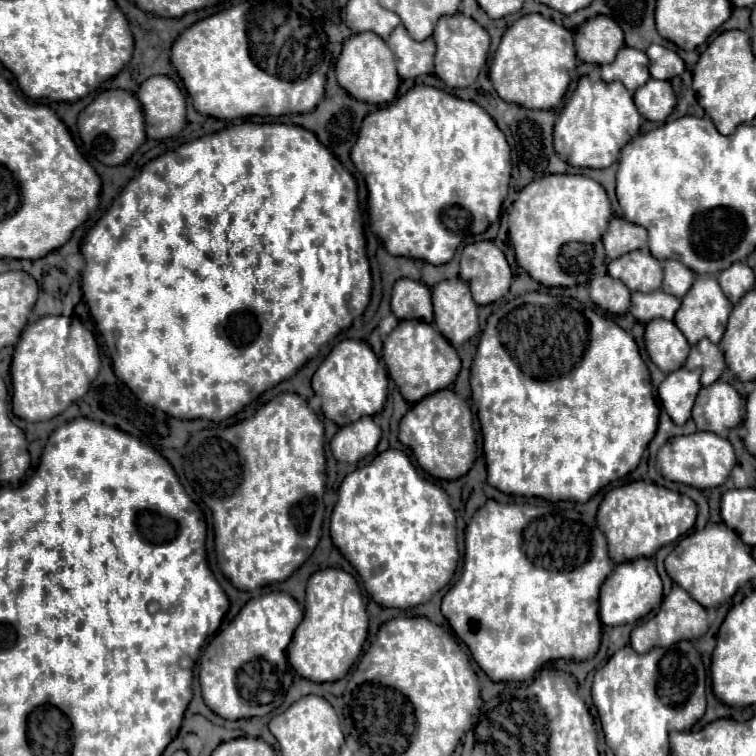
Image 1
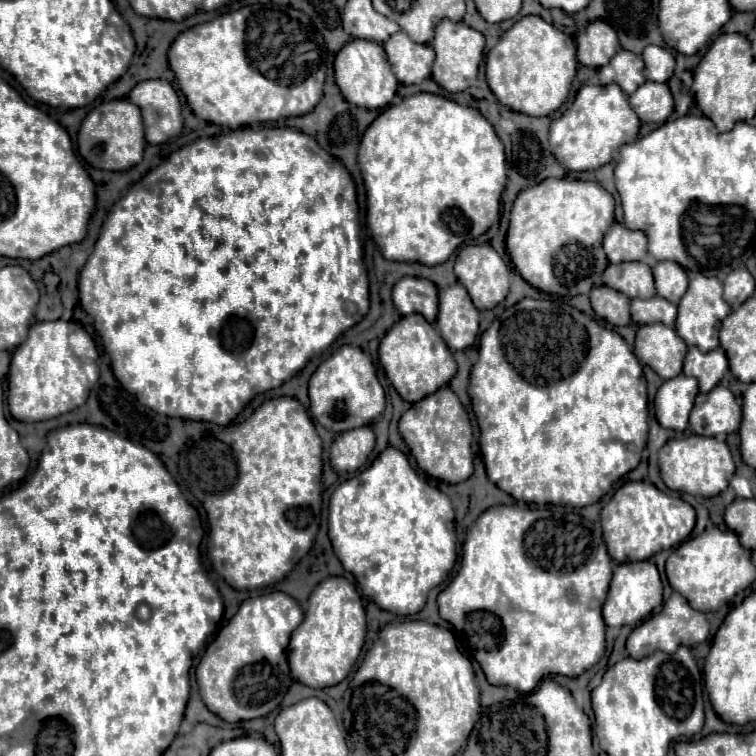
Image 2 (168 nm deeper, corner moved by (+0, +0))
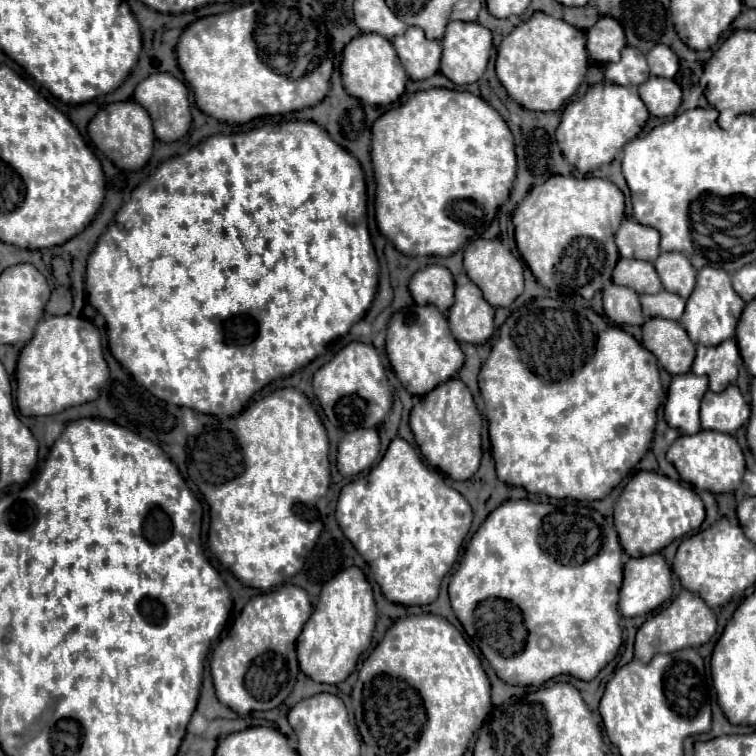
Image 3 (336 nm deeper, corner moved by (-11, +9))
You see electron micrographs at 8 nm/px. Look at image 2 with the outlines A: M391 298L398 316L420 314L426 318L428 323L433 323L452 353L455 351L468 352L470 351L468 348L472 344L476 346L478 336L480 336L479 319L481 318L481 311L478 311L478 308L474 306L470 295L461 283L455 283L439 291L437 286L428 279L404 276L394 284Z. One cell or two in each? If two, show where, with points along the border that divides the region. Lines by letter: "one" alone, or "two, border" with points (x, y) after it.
A: two, border (439, 291), (436, 307), (434, 323)

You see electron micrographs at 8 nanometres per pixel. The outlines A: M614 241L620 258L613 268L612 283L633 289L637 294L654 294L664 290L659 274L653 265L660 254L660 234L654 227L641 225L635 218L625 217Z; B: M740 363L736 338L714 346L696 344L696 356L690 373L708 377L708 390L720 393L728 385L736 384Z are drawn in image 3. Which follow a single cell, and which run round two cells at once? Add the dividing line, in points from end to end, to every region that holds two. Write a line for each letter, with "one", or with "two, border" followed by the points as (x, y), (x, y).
A: two, border (620, 258), (637, 258), (647, 260), (652, 264)
B: one

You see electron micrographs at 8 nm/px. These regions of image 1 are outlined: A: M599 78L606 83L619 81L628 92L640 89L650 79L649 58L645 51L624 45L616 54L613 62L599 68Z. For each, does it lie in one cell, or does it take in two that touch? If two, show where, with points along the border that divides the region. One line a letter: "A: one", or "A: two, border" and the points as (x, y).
A: one

